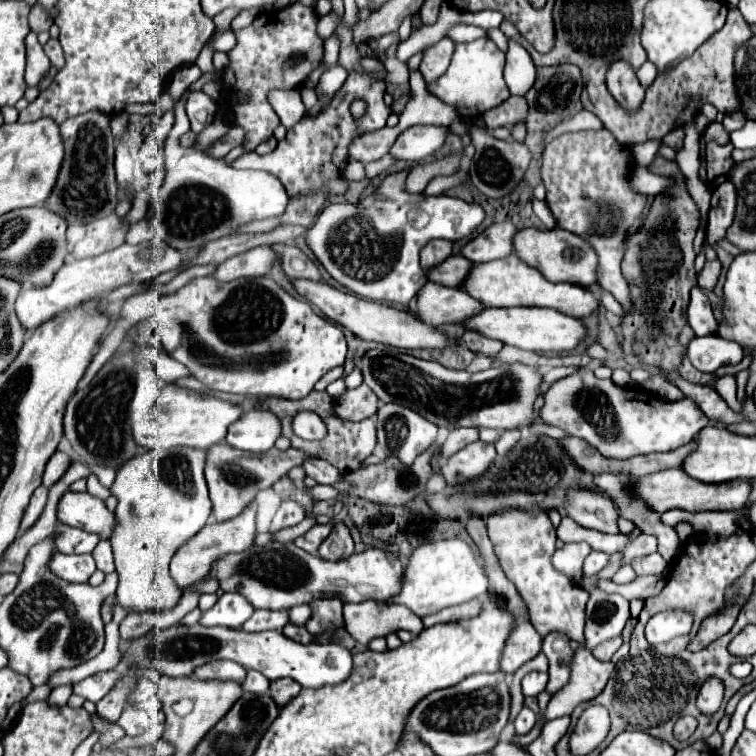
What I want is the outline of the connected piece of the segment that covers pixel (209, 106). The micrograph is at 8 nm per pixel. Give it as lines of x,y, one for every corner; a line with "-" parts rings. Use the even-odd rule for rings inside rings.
192,92
186,102
186,114
190,118
192,130
200,132
208,124
212,124
214,114
216,114
216,102
204,92

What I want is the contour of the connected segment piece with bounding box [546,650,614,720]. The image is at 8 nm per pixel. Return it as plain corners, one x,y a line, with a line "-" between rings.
578,650
572,658
570,682
562,688
562,692
552,696
546,708
546,720
568,716
580,702
596,698
604,690
612,670
612,662
594,658
590,650

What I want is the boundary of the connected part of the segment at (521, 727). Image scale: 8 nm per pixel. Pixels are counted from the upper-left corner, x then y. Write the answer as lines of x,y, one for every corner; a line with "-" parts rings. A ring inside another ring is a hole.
522,708
522,712
516,716
514,726
516,726
516,734
528,734
536,724
536,714
530,708

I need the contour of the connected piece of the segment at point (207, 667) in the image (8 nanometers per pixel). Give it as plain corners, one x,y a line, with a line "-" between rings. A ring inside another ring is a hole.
216,660
216,662
208,662
200,668
196,668
194,676
200,680
232,680
232,682
242,682
242,678
246,678
246,668
238,666
236,662
230,660

